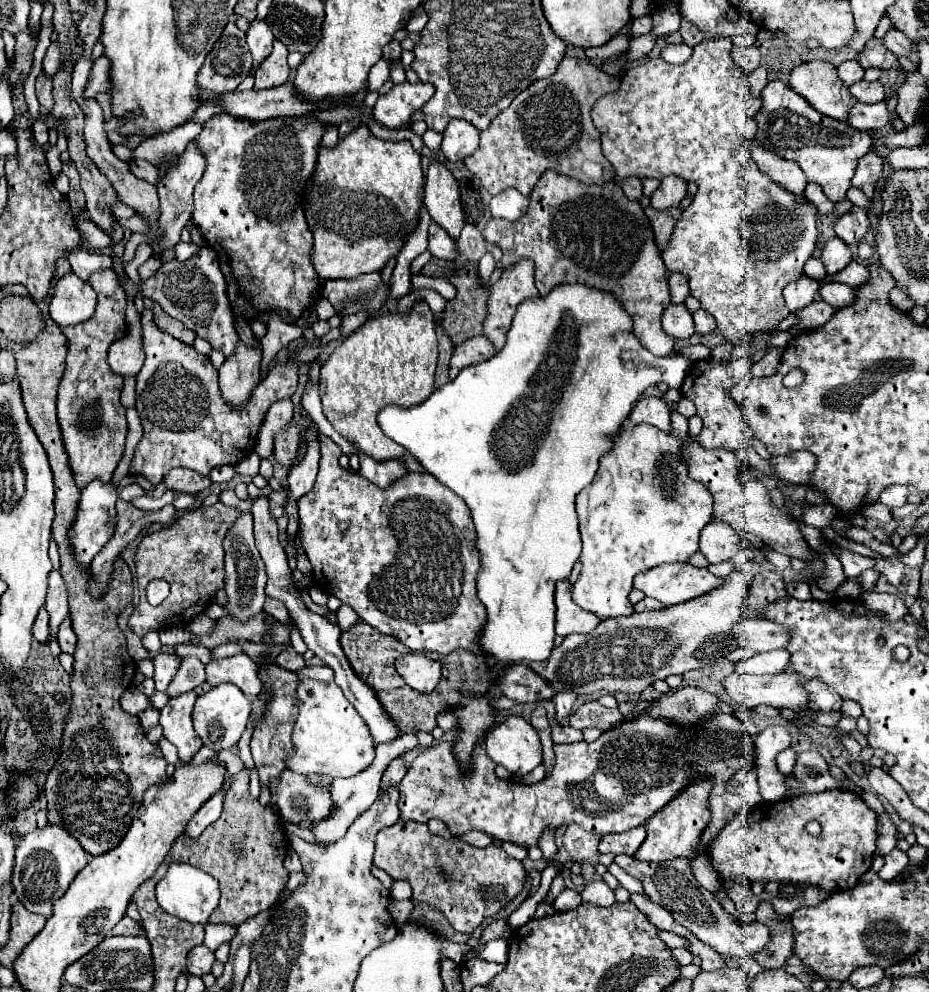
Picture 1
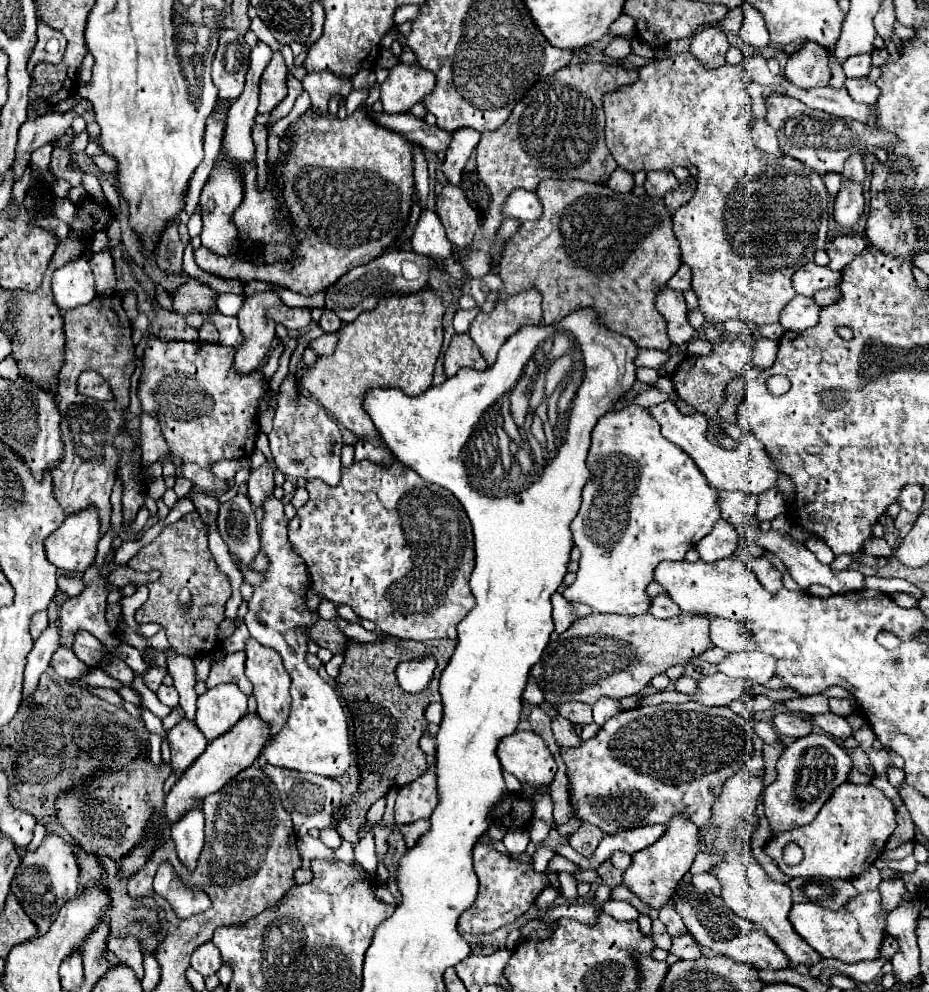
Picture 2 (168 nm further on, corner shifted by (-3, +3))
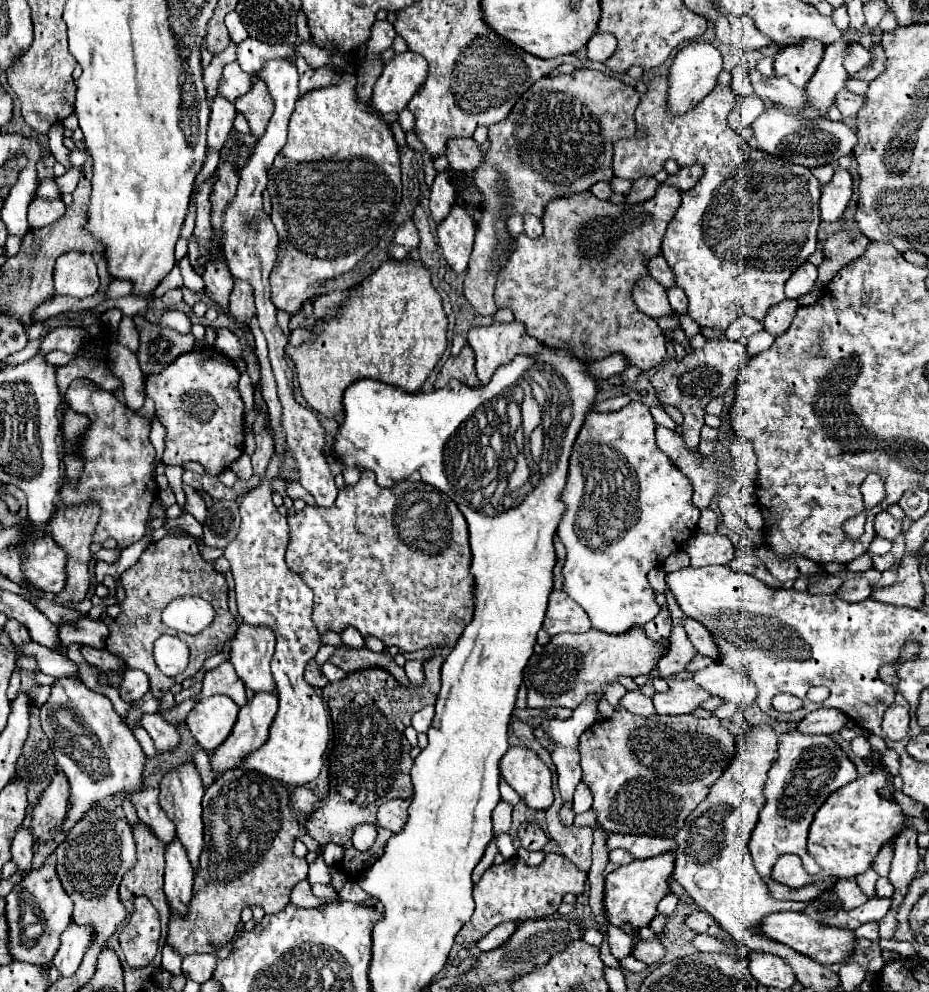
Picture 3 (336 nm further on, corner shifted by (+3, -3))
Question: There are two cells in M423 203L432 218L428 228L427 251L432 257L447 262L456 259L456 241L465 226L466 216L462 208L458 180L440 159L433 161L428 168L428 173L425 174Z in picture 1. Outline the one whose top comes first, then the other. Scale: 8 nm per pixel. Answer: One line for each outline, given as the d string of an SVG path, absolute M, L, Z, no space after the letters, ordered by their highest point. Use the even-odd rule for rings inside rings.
M440 159L433 161L424 181L424 205L432 221L439 224L453 241L461 235L466 223L458 180Z
M431 221L428 228L428 245L427 251L431 253L432 257L451 261L456 259L456 241L453 241L447 232Z

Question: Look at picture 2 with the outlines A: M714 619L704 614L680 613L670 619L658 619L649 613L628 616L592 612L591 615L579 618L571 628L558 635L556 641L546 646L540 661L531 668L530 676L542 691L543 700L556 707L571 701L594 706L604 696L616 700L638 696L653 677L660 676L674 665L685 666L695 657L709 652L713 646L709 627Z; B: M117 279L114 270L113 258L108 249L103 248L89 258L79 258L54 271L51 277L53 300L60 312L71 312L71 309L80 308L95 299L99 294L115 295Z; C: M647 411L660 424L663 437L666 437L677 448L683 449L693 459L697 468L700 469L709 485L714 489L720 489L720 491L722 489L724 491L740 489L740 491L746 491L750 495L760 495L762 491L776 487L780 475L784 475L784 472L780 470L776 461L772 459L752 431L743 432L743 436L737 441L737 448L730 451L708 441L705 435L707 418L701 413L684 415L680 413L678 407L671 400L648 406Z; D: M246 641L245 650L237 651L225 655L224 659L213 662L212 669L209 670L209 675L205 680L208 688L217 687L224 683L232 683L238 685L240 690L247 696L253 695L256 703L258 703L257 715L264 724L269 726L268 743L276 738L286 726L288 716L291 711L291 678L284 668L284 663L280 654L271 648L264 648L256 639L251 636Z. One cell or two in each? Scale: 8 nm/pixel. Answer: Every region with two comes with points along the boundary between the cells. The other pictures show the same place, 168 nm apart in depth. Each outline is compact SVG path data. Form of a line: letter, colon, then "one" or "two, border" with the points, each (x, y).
A: one
B: two, border (88, 259), (87, 262), (94, 277), (94, 286), (98, 294)
C: one
D: two, border (245, 650), (244, 674), (251, 682), (252, 694)

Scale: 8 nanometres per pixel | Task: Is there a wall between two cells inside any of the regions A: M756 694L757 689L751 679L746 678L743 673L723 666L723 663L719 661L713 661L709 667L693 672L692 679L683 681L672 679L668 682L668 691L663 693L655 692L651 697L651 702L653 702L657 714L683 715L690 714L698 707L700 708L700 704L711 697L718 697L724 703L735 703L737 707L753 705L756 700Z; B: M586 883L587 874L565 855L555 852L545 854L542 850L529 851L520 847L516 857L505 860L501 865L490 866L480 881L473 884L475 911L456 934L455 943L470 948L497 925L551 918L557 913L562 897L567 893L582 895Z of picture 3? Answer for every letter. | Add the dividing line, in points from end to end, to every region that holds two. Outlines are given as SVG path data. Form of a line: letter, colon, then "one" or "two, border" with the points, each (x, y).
A: two, border (692, 678), (699, 686), (713, 696)
B: two, border (545, 854), (542, 862), (536, 865), (530, 865), (517, 856)

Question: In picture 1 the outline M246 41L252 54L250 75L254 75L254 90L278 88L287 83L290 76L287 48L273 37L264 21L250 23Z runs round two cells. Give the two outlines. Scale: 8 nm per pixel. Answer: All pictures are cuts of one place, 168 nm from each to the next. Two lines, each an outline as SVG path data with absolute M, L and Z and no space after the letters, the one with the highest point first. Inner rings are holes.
M253 21L250 23L246 33L246 41L252 54L252 68L250 75L254 75L257 67L268 59L273 50L273 42L275 37L271 29L264 21Z
M275 39L270 56L255 71L254 90L278 88L287 83L290 76L288 54L290 51L287 51L286 46Z

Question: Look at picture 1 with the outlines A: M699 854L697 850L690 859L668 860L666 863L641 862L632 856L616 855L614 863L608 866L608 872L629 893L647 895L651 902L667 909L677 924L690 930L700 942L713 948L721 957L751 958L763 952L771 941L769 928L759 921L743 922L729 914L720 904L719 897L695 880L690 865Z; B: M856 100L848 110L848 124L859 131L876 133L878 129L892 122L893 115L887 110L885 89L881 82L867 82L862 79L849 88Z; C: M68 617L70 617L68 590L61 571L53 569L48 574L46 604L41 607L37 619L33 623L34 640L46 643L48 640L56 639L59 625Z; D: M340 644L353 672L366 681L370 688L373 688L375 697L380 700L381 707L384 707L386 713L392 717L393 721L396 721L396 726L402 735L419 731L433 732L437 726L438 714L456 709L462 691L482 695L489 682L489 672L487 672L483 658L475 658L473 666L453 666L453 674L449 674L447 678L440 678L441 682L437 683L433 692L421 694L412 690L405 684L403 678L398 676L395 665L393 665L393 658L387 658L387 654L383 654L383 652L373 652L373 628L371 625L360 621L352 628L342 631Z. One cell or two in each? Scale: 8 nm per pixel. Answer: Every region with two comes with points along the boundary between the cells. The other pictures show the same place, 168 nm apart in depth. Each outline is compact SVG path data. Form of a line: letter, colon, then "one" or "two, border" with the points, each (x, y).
A: two, border (614, 863), (616, 862), (627, 872), (634, 875), (642, 883), (645, 894)
B: two, border (884, 101), (881, 100), (874, 103), (856, 102)
C: two, border (44, 606), (48, 616), (48, 639)
D: one

